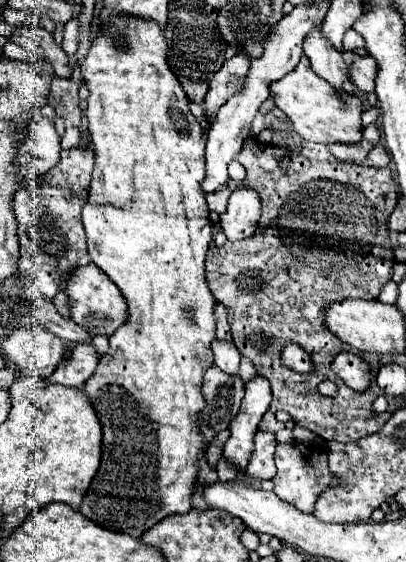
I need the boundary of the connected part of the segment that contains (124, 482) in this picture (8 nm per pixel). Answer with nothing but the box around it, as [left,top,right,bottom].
[80,16,216,538]

